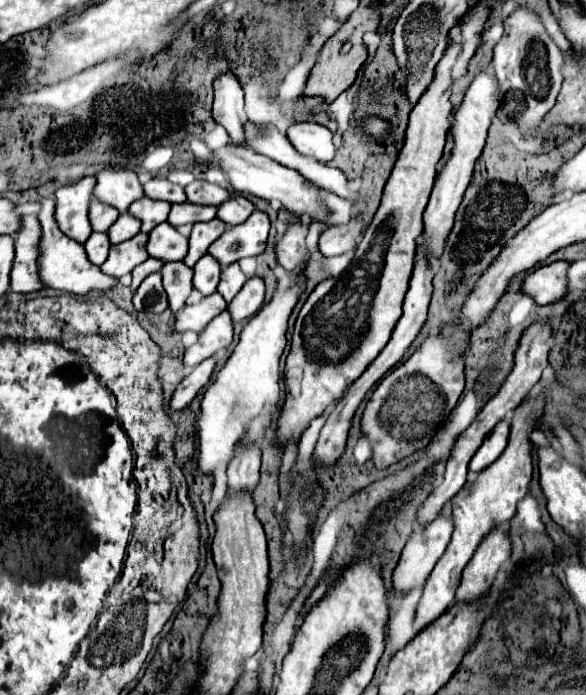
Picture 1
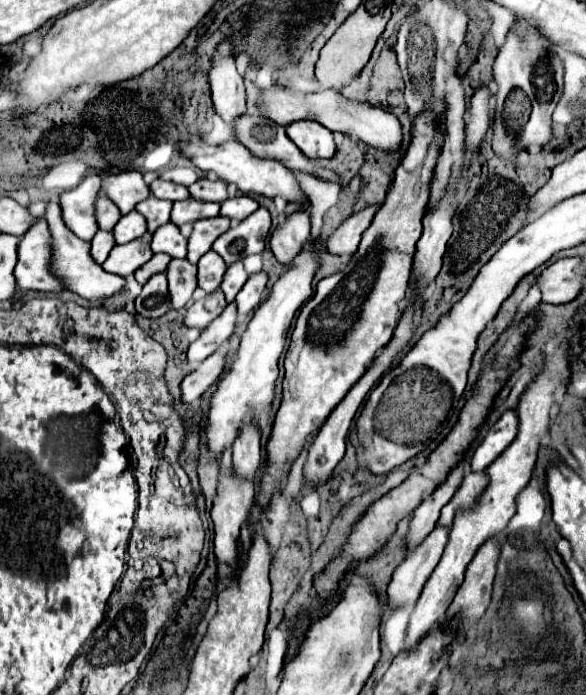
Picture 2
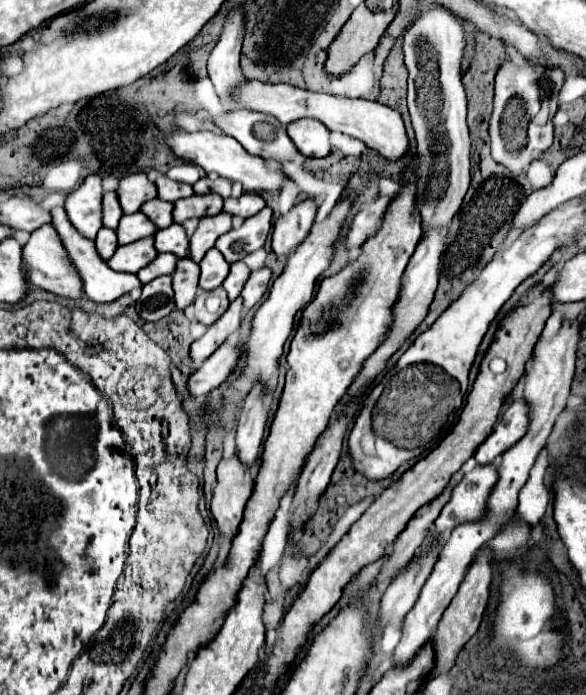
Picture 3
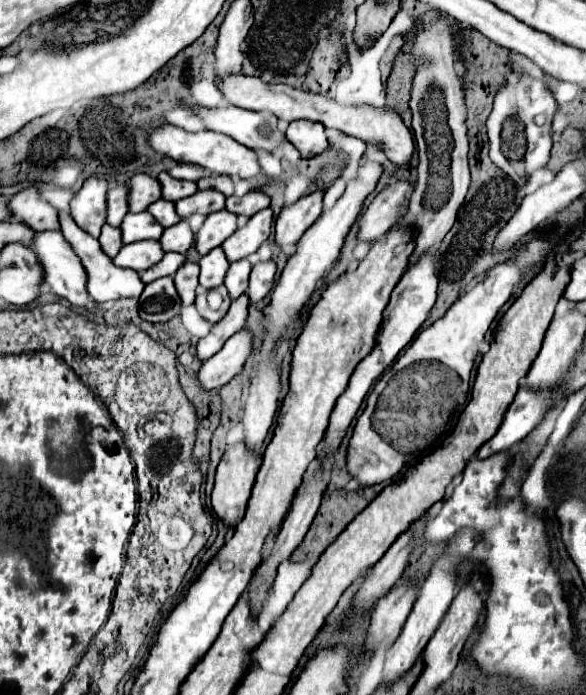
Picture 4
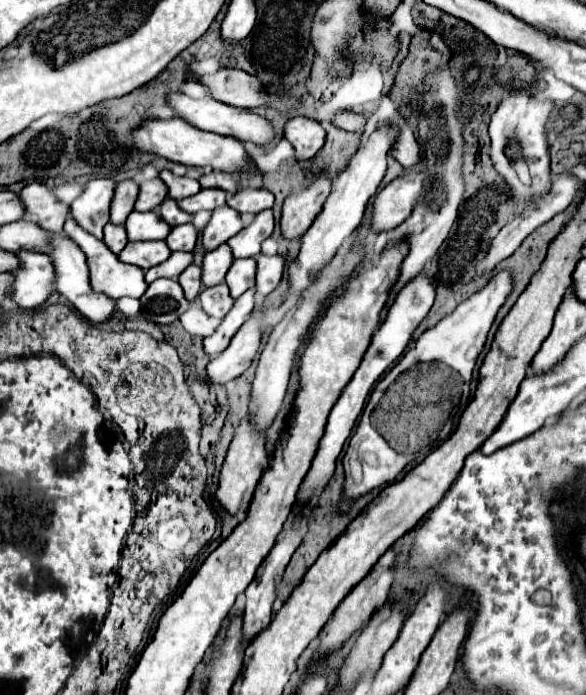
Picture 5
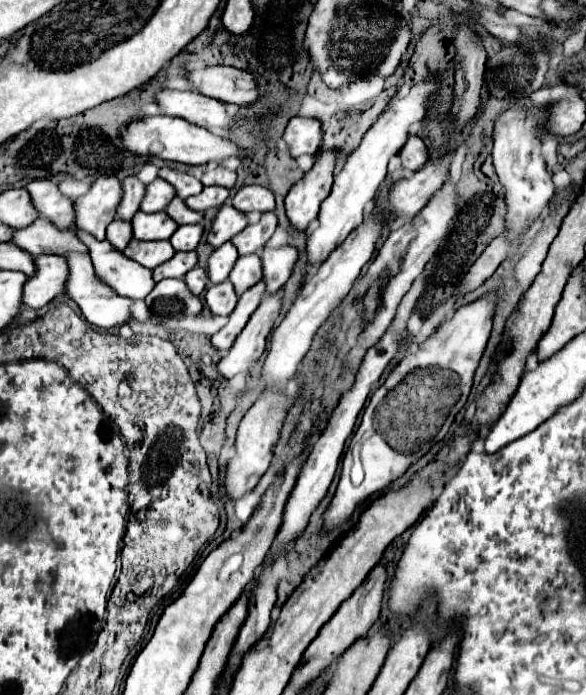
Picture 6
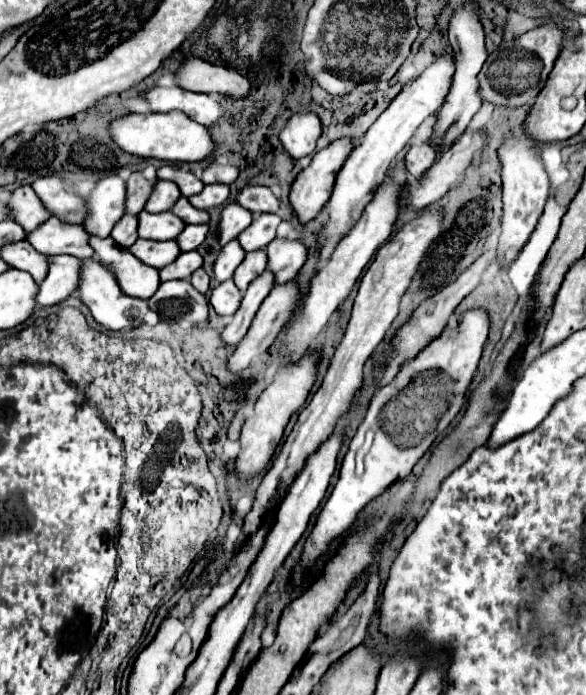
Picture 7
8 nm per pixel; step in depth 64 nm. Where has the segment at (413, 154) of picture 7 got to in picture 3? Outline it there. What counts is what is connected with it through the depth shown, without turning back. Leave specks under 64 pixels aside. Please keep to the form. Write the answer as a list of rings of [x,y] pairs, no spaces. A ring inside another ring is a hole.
[[[246,80],[240,84],[232,98],[248,110],[272,114],[282,124],[290,124],[300,118],[314,118],[320,120],[328,130],[338,130],[342,134],[354,136],[362,140],[368,148],[378,150],[386,160],[400,160],[408,152],[408,136],[404,130],[404,122],[400,114],[380,102],[368,102],[368,100],[350,100],[350,98],[338,98],[332,94],[320,94],[310,92],[302,88],[294,88],[290,84],[264,84],[258,80]]]

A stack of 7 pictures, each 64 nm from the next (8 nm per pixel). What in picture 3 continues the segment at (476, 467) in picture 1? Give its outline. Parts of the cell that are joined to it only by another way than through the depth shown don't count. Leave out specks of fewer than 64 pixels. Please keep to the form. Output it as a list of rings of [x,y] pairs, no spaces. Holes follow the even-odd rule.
[[[516,398],[510,408],[498,420],[494,432],[478,446],[474,458],[478,464],[490,464],[508,448],[512,448],[526,432],[530,424],[530,406],[524,398]]]

